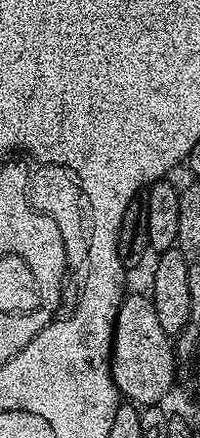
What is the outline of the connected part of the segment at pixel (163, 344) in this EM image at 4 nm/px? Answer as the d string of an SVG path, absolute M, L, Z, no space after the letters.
M131 293L121 299L117 321L113 325L111 360L107 368L113 386L126 402L138 407L153 407L161 403L173 385L175 349L170 334L159 327L152 300L146 294L144 297L141 293Z

